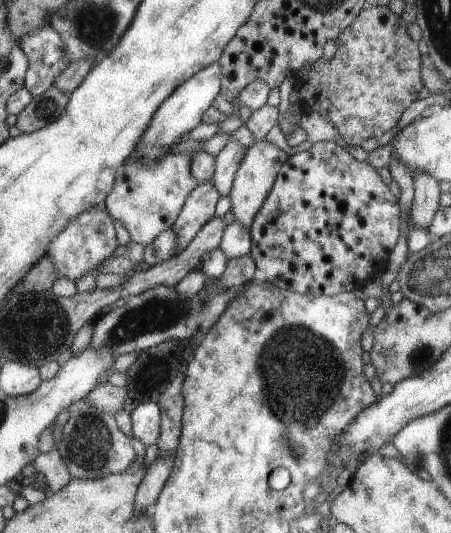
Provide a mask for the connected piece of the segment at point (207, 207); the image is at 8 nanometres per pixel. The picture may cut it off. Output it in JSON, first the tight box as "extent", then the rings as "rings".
{"extent":[171,180,218,256],"rings":[[[212,180],[200,182],[189,193],[185,204],[182,205],[181,212],[178,213],[178,217],[171,227],[176,235],[173,256],[180,253],[194,239],[202,225],[213,217],[214,205],[218,198]]]}

